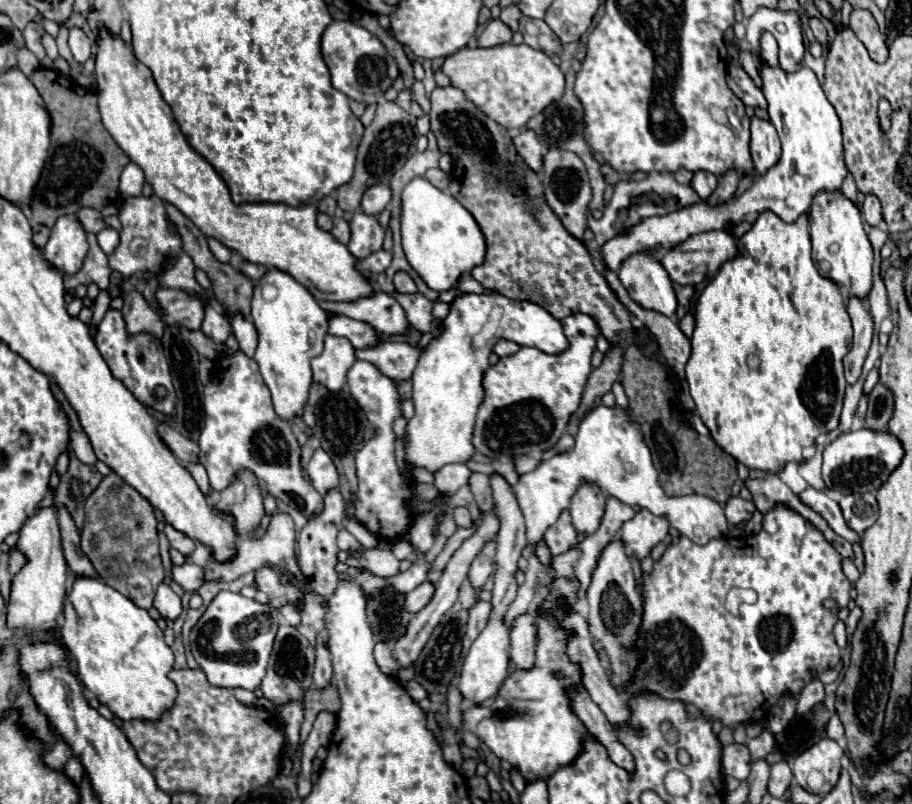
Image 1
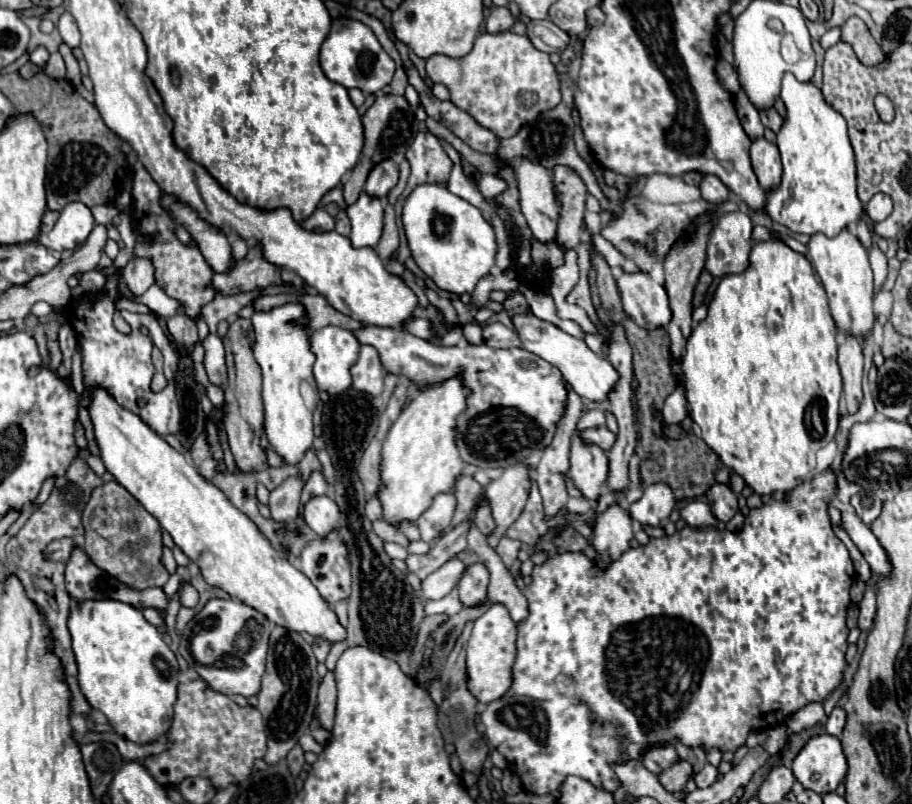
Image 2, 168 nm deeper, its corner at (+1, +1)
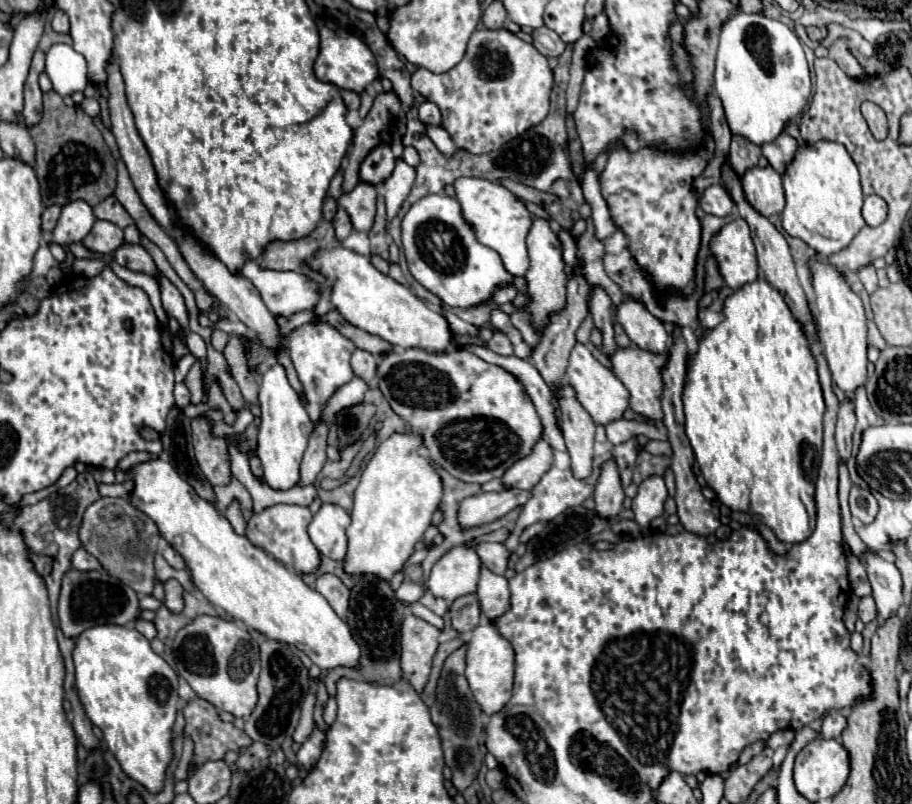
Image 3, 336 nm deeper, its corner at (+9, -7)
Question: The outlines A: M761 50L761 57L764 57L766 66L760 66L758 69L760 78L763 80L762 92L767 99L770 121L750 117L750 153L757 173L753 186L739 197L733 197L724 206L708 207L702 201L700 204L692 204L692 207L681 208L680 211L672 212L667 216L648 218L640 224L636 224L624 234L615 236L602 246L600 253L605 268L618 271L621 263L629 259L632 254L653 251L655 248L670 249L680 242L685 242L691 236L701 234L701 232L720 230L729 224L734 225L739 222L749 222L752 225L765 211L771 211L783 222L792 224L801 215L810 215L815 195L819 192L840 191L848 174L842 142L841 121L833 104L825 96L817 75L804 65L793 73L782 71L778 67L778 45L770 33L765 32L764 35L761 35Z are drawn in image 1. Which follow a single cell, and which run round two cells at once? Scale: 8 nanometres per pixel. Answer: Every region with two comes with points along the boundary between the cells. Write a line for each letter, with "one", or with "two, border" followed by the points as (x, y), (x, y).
A: two, border (769, 122), (774, 127), (778, 136), (781, 154), (779, 161), (765, 173), (757, 174)

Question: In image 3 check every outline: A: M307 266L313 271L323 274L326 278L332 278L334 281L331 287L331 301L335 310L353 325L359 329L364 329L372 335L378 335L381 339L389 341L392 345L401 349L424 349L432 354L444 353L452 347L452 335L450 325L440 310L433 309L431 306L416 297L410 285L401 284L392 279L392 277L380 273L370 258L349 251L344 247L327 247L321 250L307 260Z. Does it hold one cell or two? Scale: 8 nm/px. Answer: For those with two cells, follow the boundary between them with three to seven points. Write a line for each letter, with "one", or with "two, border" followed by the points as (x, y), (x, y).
A: one

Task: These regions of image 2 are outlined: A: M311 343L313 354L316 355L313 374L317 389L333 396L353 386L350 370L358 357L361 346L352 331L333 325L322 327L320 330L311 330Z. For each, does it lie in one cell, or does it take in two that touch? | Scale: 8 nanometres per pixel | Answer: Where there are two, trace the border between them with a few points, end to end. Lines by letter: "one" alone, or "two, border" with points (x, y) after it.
A: one

